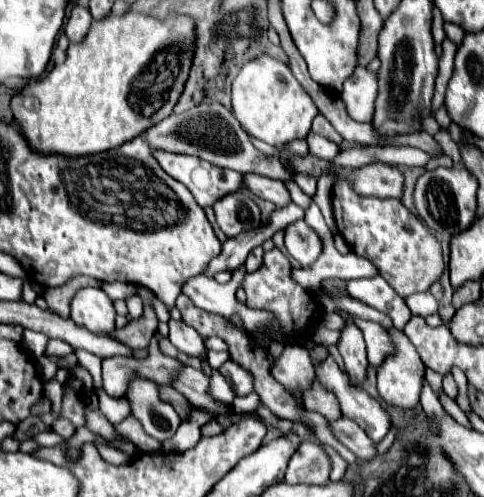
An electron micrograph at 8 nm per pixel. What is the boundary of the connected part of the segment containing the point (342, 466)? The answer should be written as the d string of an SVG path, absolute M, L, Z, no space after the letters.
M324 443L320 447L324 449L324 453L328 453L328 459L332 459L332 475L330 475L330 479L340 481L344 477L344 471L346 471L346 461L332 447L328 447Z

